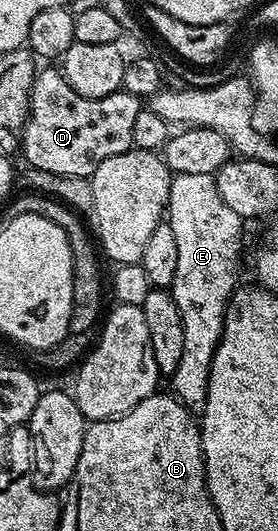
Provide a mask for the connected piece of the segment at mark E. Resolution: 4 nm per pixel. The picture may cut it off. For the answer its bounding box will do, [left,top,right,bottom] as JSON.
[166,173,244,412]

